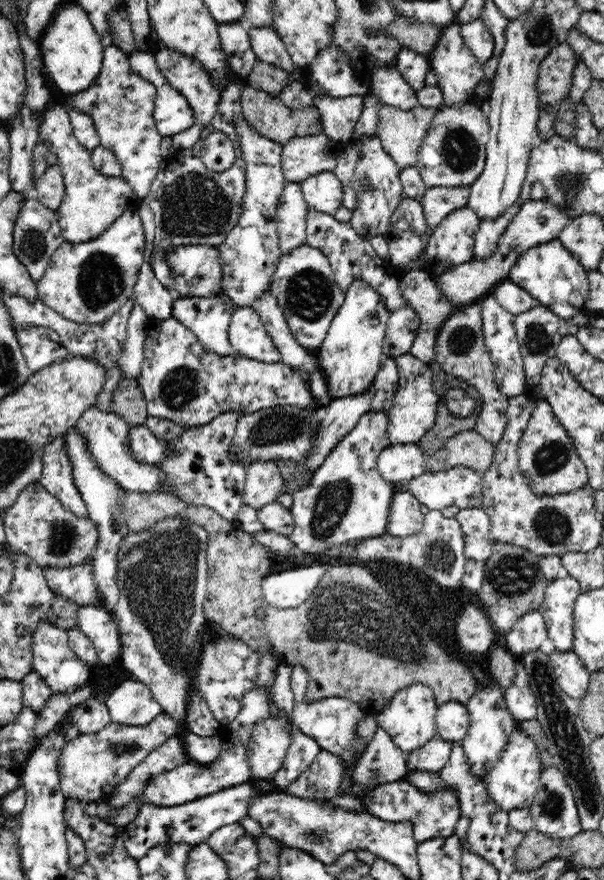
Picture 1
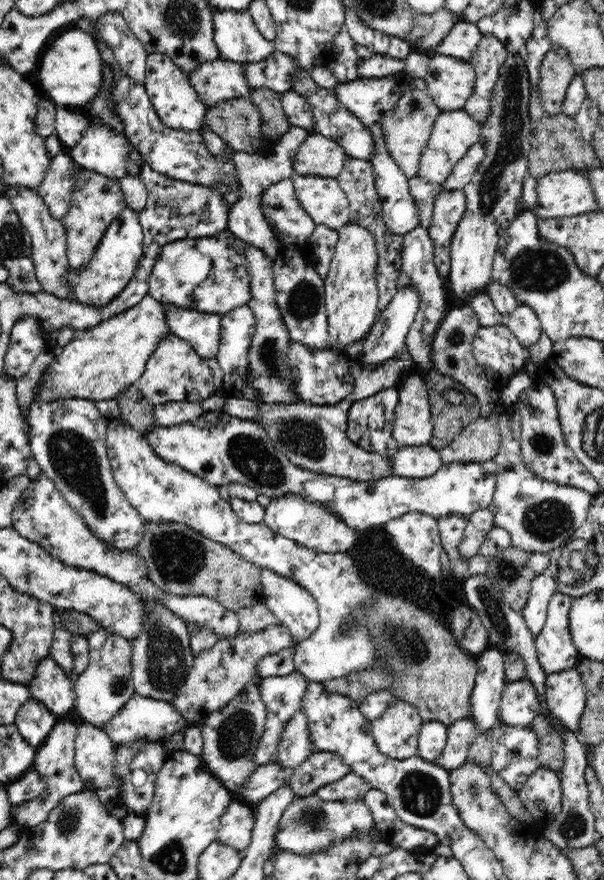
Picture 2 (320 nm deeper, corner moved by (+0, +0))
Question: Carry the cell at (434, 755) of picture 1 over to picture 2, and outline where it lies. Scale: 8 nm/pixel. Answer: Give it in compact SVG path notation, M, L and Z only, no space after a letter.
M462 718L453 722L446 730L446 744L438 764L446 770L458 768L468 758L470 745L483 732L472 718Z

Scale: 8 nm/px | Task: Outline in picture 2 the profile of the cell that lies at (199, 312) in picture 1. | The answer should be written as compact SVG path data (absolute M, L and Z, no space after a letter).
M169 307L167 325L170 334L190 343L200 357L216 359L220 346L221 315Z

